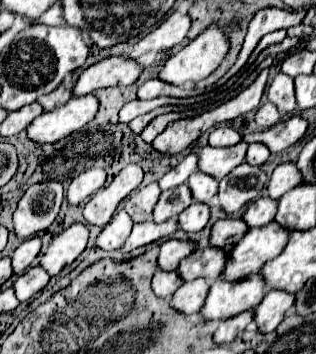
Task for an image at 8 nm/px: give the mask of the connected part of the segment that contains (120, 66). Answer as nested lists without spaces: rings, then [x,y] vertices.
[[[112,56],[104,58],[86,70],[82,70],[78,82],[72,88],[74,96],[86,96],[96,92],[98,88],[108,88],[108,86],[130,86],[138,80],[142,72],[142,66],[130,58],[124,56]]]

